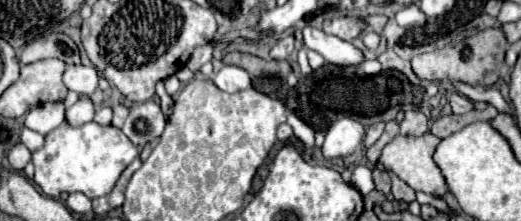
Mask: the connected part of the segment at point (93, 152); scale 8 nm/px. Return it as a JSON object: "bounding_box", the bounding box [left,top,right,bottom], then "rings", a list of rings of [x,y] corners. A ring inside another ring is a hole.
{"bounding_box":[32,122,138,200],"rings":[[[62,122],[56,130],[46,134],[44,146],[32,152],[32,182],[50,198],[58,198],[62,192],[82,192],[92,200],[112,192],[116,180],[136,156],[138,148],[120,128],[100,126],[96,122],[86,122],[82,126],[70,126],[68,122]]]}

